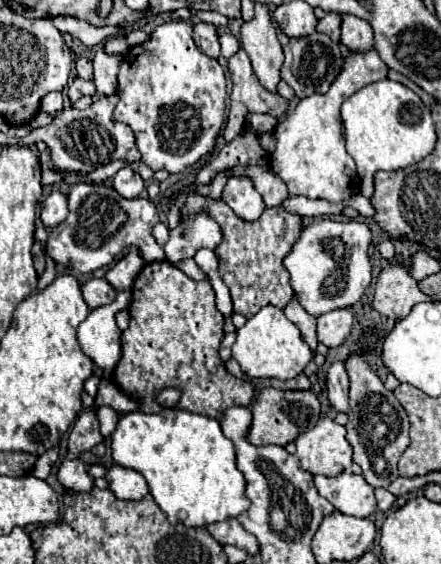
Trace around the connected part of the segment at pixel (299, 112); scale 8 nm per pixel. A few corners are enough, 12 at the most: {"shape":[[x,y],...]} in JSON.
{"shape":[[350,52],[326,94],[276,126],[272,170],[290,196],[344,202],[360,190],[340,106],[388,66]]}

